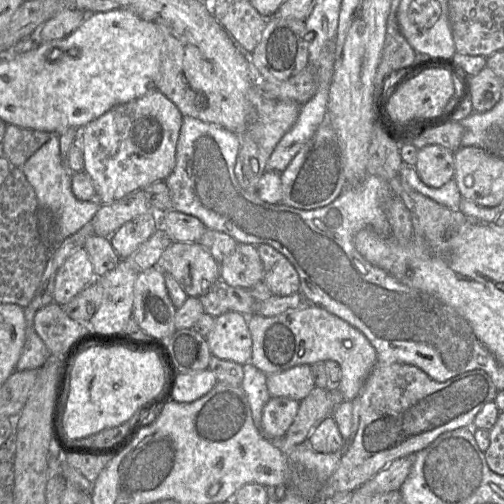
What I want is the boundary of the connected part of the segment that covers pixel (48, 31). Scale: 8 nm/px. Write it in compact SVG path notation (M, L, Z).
M63 10L36 27L30 37L37 44L62 39L75 31L86 17L87 13L80 10Z

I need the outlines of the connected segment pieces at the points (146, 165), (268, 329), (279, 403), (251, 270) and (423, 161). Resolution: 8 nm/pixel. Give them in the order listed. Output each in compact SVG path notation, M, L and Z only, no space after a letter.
M161 91L119 104L80 130L84 171L91 177L101 204L113 203L155 181L164 181L176 165L176 146L183 123L177 106Z
M310 303L277 316L248 316L252 336L250 363L265 374L279 373L297 365L313 365L333 360L340 365L341 376L336 384L344 401L356 398L377 364L377 353L369 340L355 327L327 310Z
M271 397L262 411L261 431L267 438L284 437L299 410L300 402Z
M238 243L235 251L220 264L220 281L232 287L250 289L258 282L263 282L263 263L256 246Z
M427 145L418 150L415 169L425 185L441 188L454 179L454 152L441 145Z

